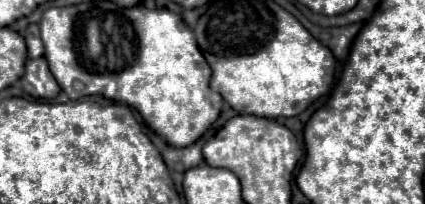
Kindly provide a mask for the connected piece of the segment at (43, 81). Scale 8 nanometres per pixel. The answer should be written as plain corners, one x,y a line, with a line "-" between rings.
45,58
25,62
25,74
21,78
21,86
29,96
43,100
53,100
61,92

